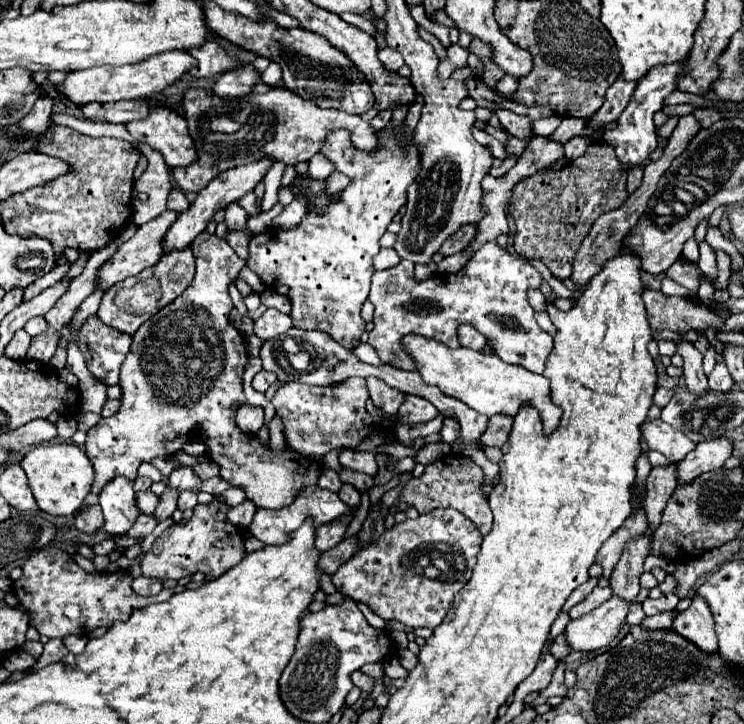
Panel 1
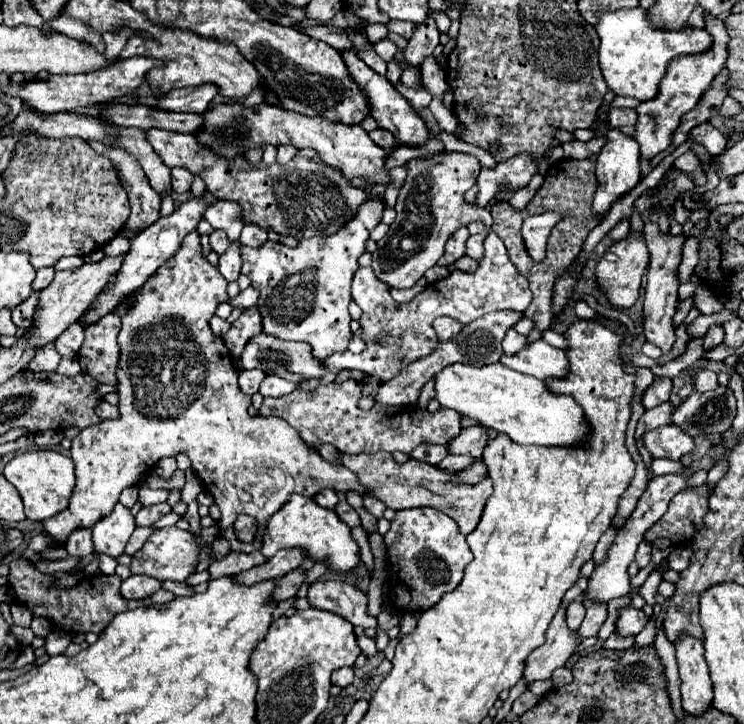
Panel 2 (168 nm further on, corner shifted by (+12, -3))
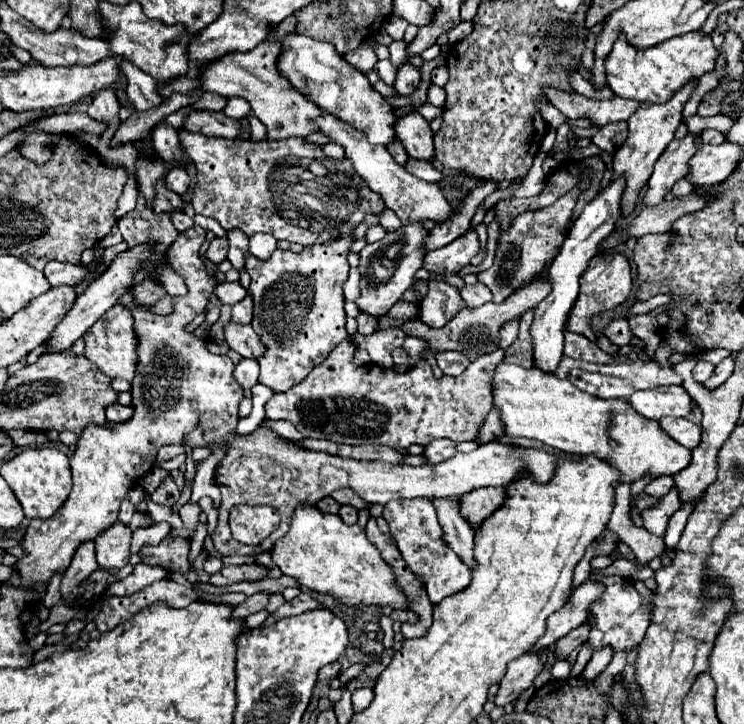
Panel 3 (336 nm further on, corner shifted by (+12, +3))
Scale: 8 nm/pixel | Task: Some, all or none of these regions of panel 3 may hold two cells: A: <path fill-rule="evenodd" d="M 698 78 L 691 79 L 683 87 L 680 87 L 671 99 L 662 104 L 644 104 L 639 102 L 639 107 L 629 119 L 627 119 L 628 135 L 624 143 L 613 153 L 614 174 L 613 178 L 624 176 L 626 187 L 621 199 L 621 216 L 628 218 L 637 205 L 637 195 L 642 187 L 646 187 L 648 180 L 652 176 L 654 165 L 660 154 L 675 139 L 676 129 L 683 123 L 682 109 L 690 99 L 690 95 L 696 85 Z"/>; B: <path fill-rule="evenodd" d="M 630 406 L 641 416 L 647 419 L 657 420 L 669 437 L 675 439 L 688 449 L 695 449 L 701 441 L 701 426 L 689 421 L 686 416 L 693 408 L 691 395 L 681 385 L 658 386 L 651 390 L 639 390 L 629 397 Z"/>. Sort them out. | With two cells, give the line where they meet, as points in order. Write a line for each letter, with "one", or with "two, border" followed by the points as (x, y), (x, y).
A: one
B: two, border (684, 418), (664, 415), (657, 420)

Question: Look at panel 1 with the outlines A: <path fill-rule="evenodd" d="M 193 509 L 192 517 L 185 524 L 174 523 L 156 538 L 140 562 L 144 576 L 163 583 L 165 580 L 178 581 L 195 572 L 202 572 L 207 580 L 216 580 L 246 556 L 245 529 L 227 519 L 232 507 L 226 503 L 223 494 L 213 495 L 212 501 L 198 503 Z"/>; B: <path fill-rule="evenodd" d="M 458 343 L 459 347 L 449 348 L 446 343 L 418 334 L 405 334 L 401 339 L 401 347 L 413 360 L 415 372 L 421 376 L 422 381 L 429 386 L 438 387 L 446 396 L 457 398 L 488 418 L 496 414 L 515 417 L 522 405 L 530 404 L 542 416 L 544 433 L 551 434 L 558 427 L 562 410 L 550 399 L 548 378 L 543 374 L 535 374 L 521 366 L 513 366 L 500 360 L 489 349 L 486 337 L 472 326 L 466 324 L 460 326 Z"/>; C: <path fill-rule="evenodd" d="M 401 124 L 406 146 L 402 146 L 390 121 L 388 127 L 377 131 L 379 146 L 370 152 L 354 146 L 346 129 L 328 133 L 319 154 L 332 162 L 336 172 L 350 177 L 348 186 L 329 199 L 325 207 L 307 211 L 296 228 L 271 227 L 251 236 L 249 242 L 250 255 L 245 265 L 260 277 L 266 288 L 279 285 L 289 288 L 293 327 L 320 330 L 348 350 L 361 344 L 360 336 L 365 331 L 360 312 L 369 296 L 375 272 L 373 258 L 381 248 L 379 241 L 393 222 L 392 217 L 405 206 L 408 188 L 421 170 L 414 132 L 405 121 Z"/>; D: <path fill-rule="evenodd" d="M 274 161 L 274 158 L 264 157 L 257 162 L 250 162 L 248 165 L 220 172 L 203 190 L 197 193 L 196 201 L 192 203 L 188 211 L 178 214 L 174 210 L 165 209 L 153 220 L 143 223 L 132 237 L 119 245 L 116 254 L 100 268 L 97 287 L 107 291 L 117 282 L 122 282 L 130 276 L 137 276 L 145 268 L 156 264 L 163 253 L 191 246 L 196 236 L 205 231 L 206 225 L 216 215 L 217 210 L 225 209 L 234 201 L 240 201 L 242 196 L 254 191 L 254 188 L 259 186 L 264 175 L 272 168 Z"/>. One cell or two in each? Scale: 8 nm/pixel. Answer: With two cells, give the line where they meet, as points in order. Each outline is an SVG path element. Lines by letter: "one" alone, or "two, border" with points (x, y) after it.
A: one
B: two, border (459, 346), (461, 345), (484, 353), (490, 351)
C: one
D: two, border (180, 214), (168, 228), (163, 238), (162, 249), (164, 252)

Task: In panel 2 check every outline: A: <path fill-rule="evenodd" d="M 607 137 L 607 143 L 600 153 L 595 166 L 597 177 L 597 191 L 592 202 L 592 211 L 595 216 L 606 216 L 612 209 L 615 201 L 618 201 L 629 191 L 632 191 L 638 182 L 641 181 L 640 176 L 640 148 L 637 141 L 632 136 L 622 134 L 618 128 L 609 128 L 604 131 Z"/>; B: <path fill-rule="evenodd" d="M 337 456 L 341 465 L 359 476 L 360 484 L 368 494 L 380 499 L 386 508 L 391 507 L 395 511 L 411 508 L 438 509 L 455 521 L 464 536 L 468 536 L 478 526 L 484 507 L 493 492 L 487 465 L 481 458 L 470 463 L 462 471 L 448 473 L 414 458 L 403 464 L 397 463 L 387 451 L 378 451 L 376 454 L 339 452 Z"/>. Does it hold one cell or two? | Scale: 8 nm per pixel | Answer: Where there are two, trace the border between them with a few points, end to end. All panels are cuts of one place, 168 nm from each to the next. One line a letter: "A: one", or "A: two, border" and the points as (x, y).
A: one
B: two, border (453, 473), (449, 480), (452, 483), (461, 484), (475, 484), (484, 476), (488, 476)

